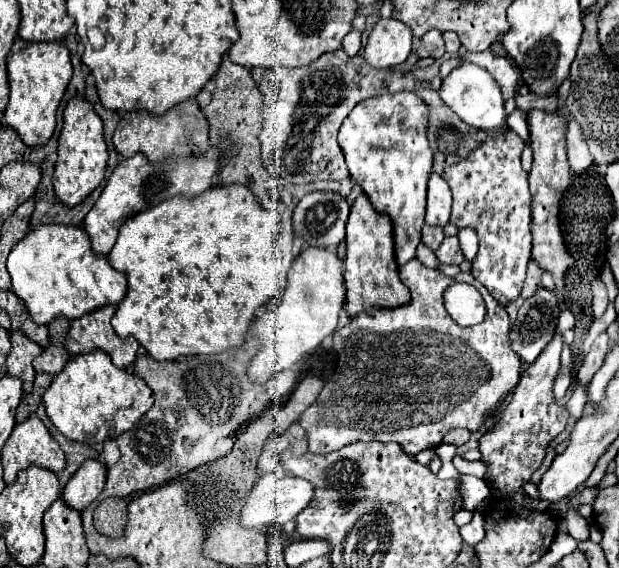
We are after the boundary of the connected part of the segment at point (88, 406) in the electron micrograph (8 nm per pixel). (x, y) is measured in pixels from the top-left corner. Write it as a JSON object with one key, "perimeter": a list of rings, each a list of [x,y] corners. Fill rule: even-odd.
{"perimeter":[[[93,350],[69,358],[61,374],[53,378],[53,384],[43,394],[43,404],[49,420],[65,438],[81,444],[97,444],[127,432],[153,406],[153,392],[139,376],[117,370],[109,354]]]}

